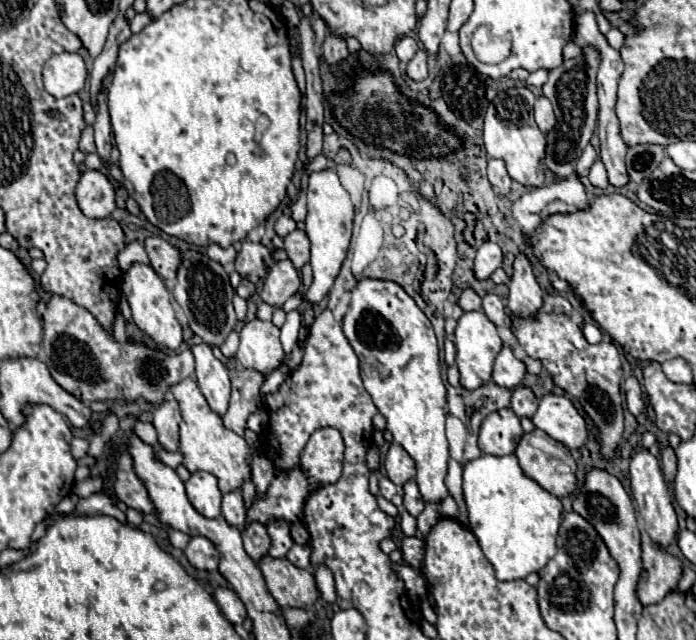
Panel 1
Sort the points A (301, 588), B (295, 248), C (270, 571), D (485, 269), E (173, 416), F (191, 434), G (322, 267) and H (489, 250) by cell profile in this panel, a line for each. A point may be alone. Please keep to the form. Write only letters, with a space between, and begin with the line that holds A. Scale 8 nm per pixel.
A C
B
D H
E
F
G

